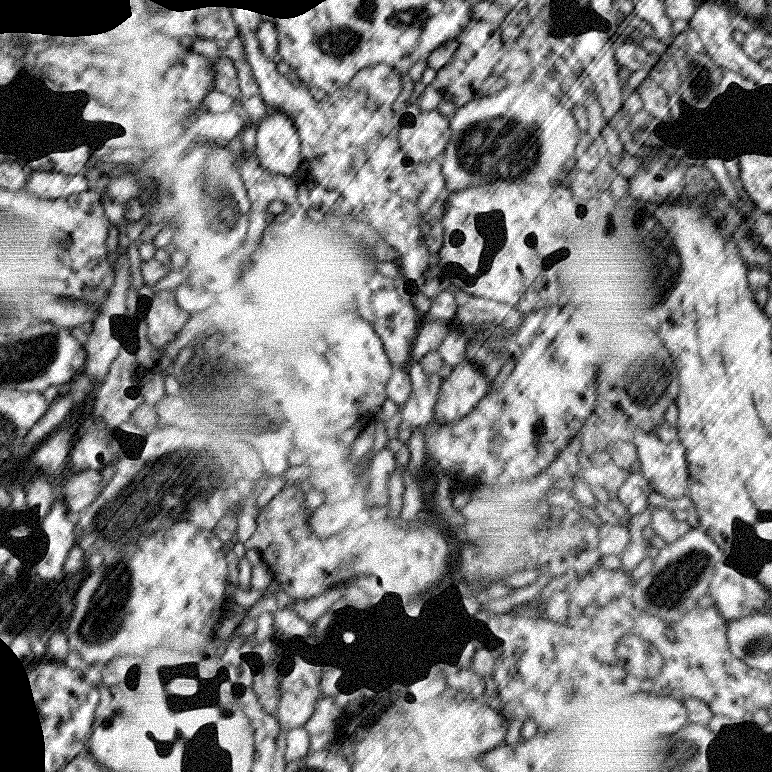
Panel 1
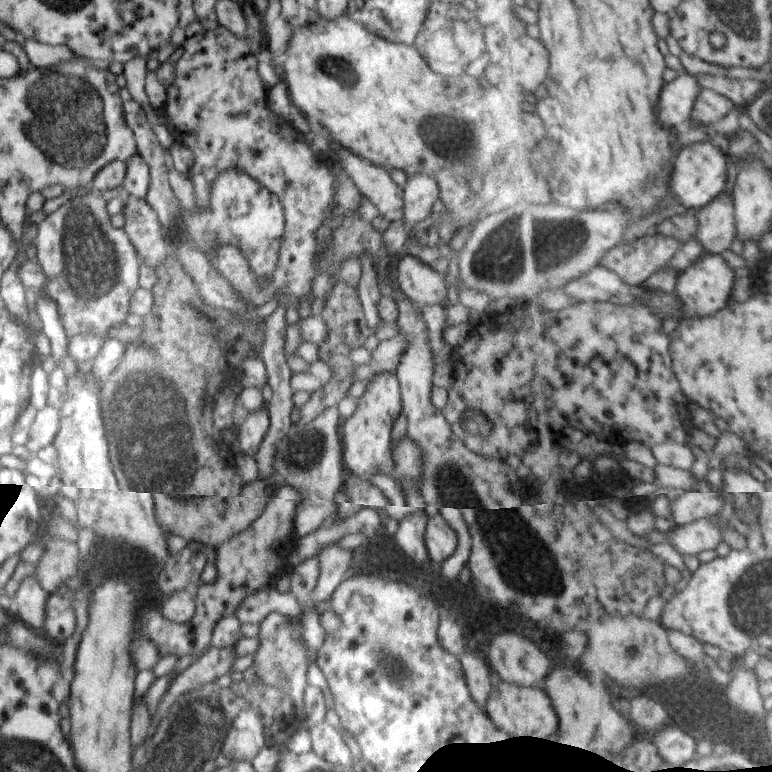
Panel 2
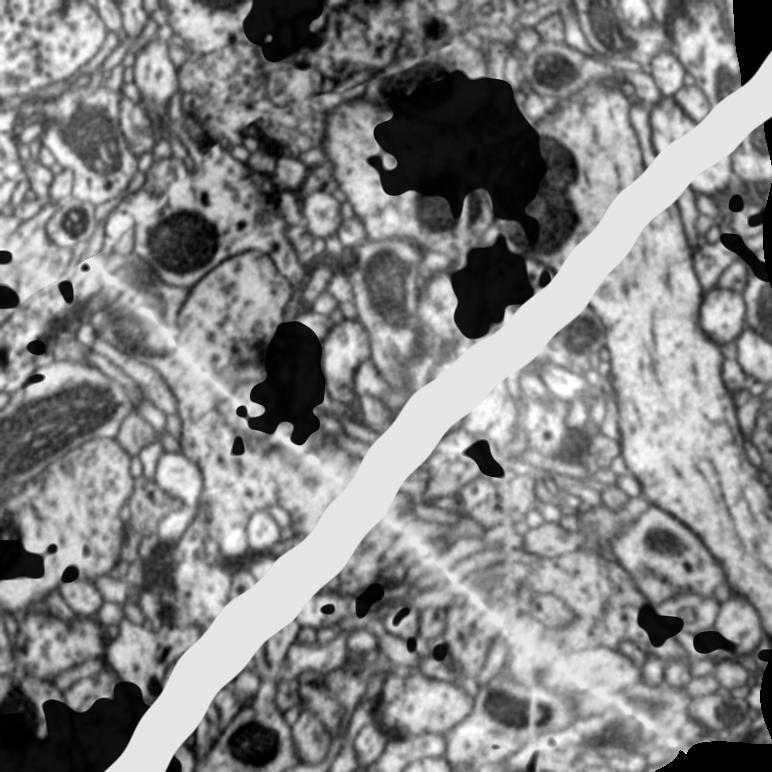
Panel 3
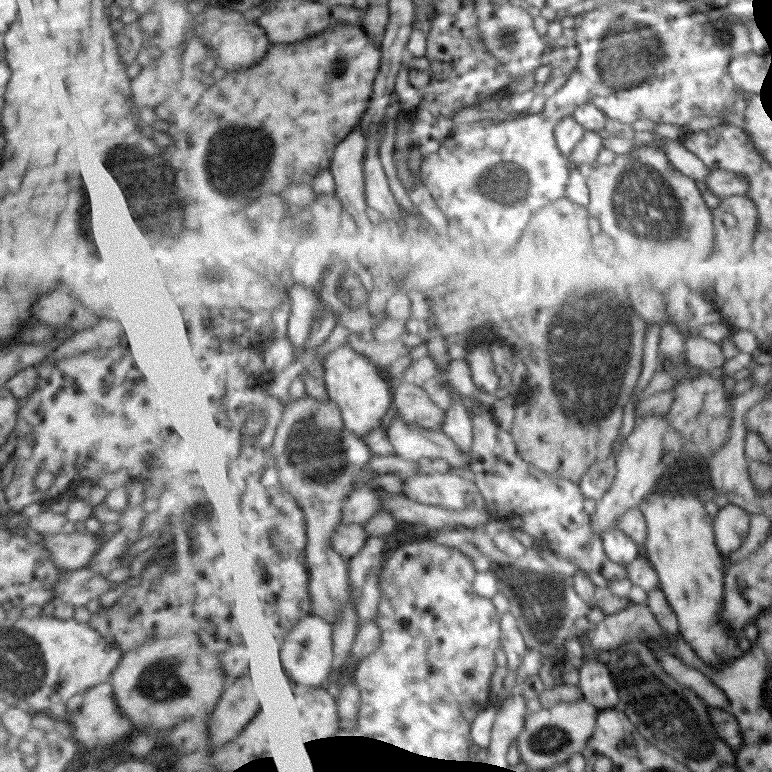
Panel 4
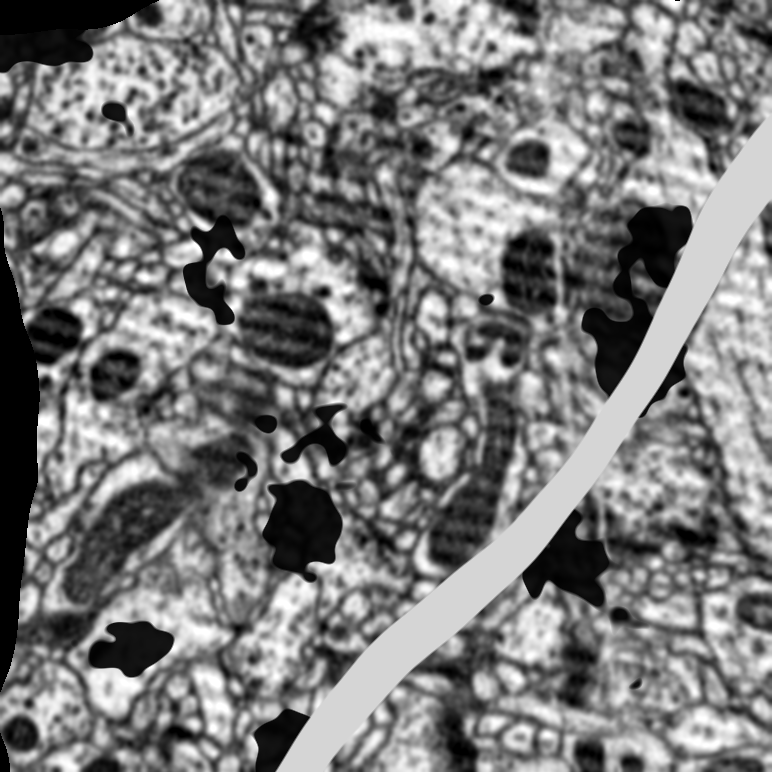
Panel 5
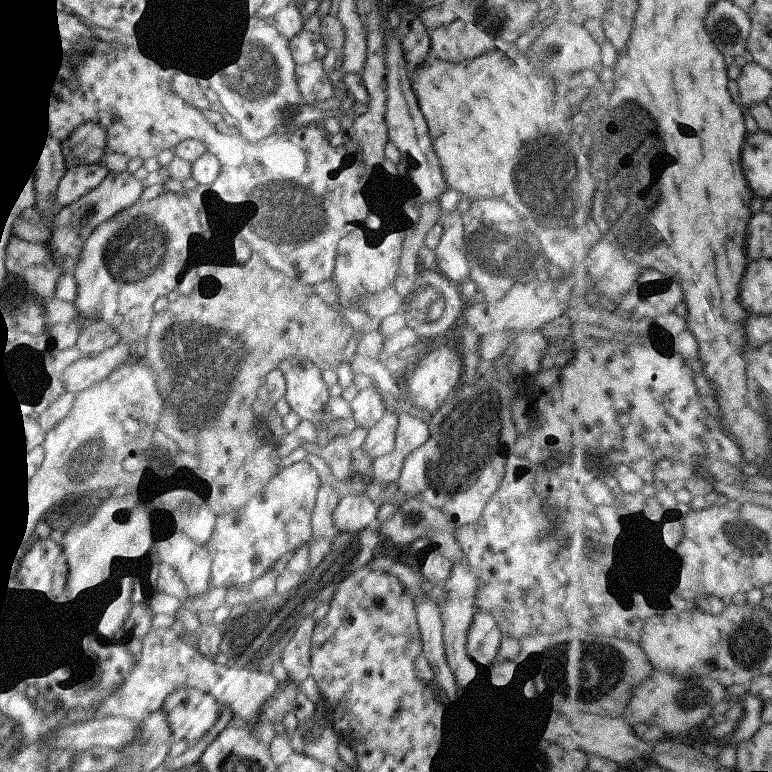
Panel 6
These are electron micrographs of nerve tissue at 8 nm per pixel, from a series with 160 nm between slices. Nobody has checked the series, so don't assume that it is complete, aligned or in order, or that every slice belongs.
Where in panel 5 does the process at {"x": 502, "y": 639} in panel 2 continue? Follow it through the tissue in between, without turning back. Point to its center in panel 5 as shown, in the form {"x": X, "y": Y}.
{"x": 520, "y": 737}

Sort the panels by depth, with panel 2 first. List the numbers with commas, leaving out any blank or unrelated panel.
2, 4, 6, 5, 3, 1

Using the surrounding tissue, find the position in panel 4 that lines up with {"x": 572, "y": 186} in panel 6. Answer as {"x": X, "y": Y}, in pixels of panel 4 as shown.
{"x": 206, "y": 187}

